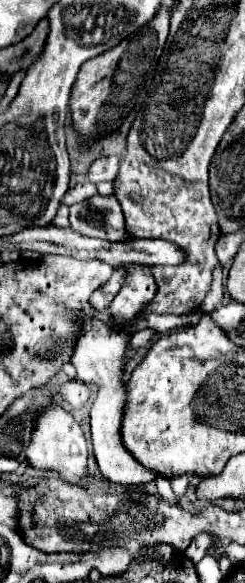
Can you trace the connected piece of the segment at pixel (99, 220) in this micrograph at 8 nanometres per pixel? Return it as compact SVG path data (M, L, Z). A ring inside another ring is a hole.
M95 195L87 201L69 207L71 229L83 237L97 237L107 241L133 241L135 237L127 233L125 217L121 205L115 197Z

